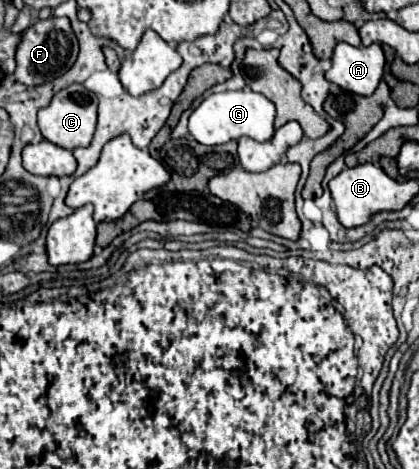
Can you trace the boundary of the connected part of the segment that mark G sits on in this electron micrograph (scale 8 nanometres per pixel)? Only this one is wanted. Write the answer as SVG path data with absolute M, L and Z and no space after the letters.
M245 86L245 90L237 92L221 92L207 96L191 114L189 118L189 132L191 136L205 146L217 146L225 144L229 140L239 140L241 136L253 138L257 142L267 142L273 138L275 118L275 106L271 100L267 100L263 94L255 94L251 88Z

